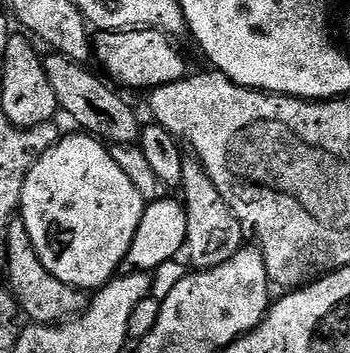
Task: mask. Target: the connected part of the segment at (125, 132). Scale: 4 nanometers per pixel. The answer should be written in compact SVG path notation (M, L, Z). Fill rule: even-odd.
M58 53L47 55L43 59L45 73L56 93L59 109L65 112L81 127L81 131L97 136L109 143L129 144L137 143L141 135L142 124L133 108L116 92L111 85L106 86L98 77L94 76L85 65L75 63Z

